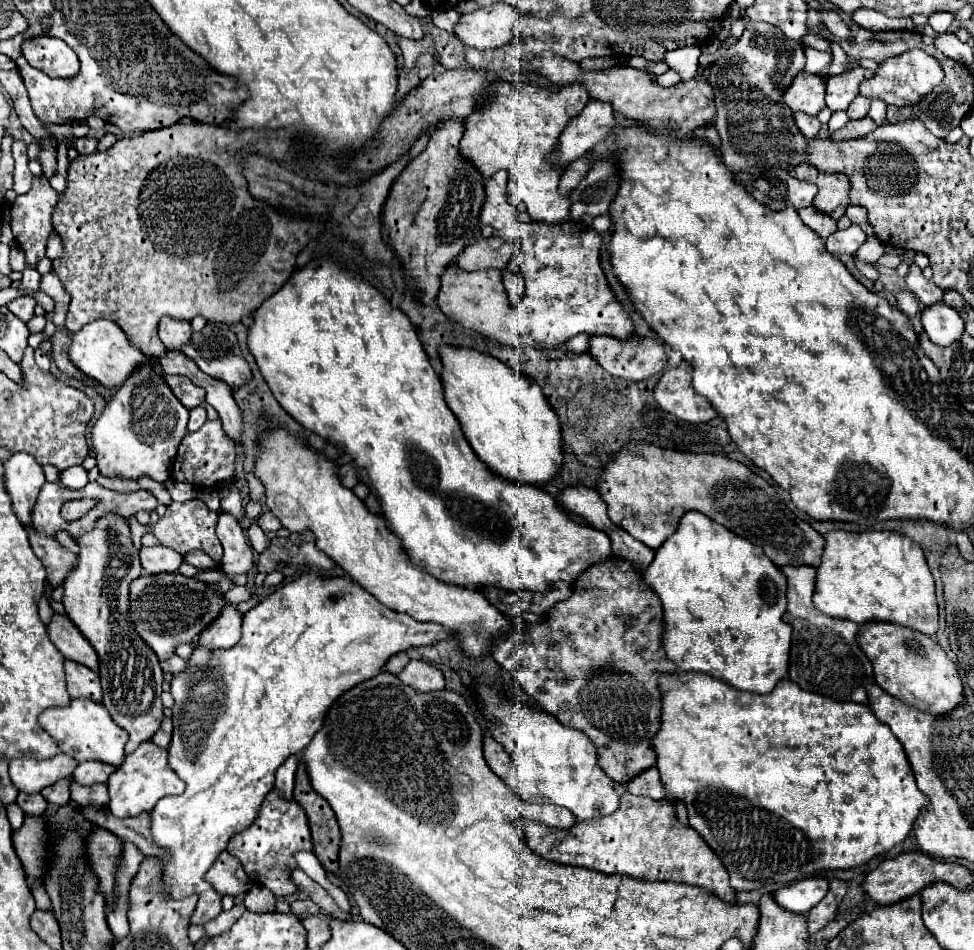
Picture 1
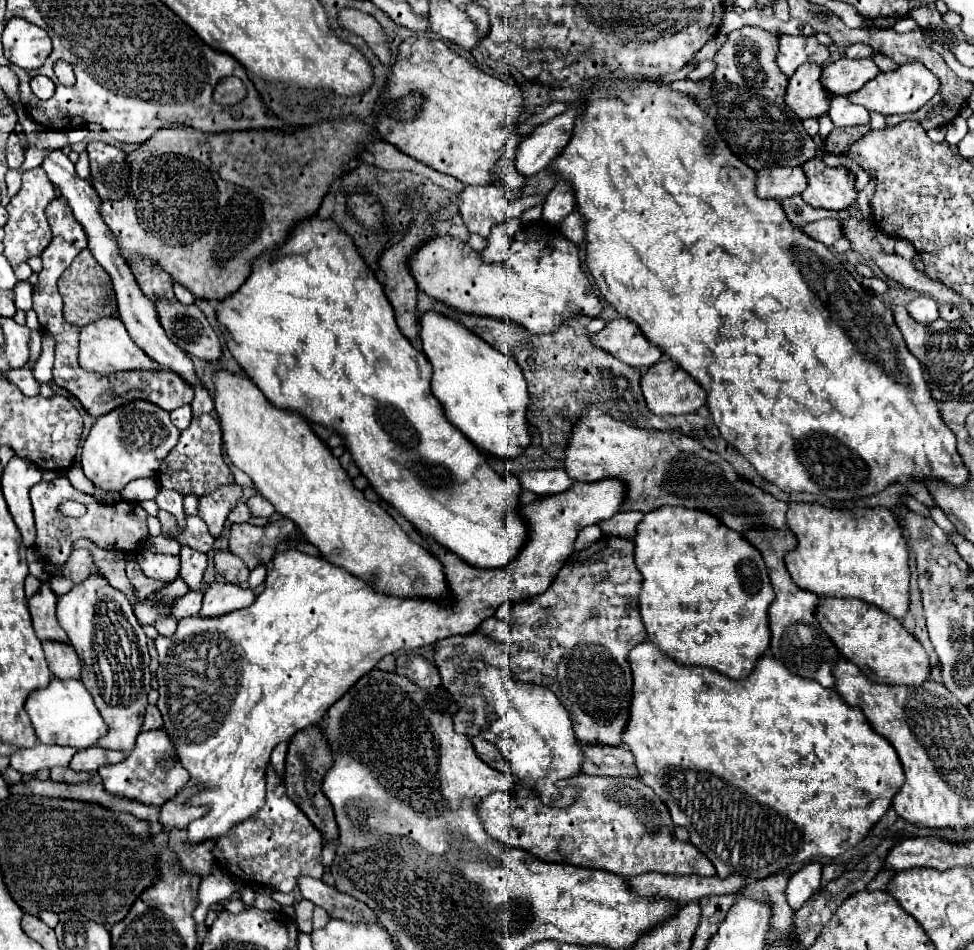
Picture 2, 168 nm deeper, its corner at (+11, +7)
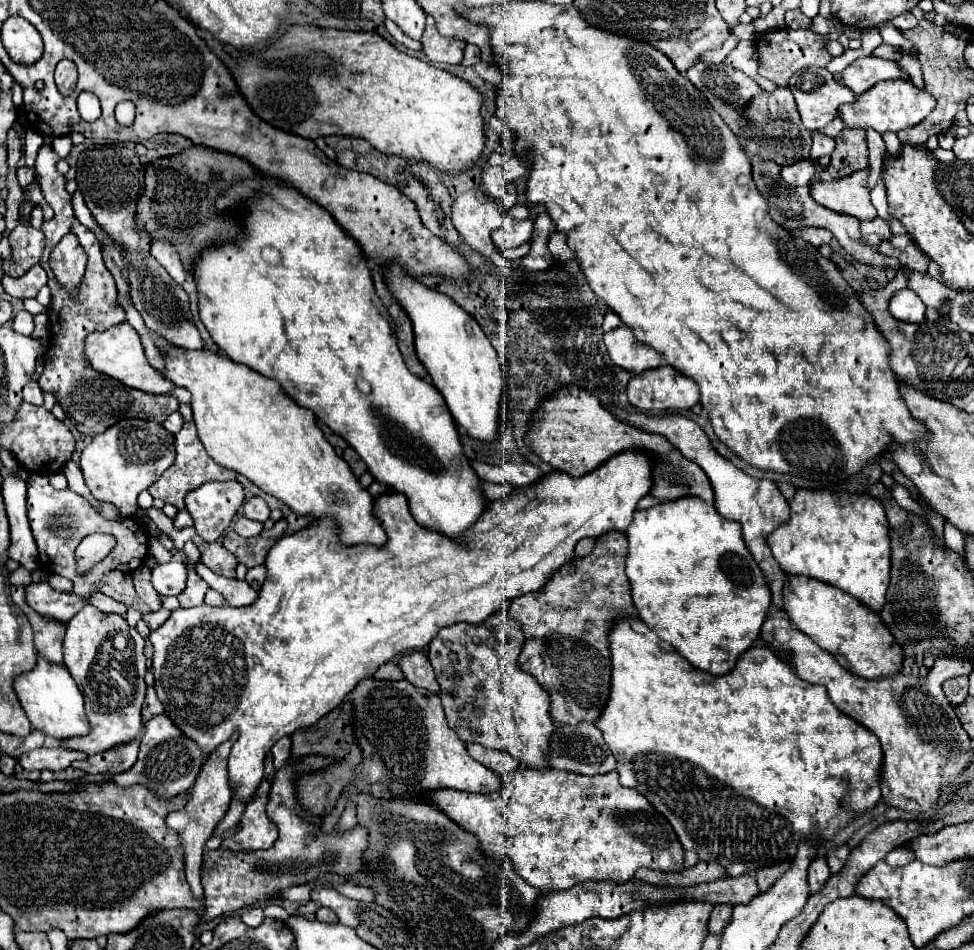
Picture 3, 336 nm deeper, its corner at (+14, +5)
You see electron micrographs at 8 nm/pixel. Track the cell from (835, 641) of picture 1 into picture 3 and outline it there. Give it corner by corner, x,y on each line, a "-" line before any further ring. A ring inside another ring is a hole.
613,410
613,414
623,420
623,422
631,422
635,426
641,426
649,432
657,432
667,436
681,454
685,454
685,458
697,462
705,474
709,476
709,480
713,480
713,490
717,496
717,512
727,518
727,520
735,520
741,524
743,530
743,540
749,548
749,552
753,554
753,558
757,560
761,572
765,574
771,594
773,594
773,606
783,610
783,588
787,584
787,574
779,568
779,564
775,562
775,558
771,556
771,548
767,544
767,536
779,528
781,524
789,522
789,506
787,500
781,496
781,492
777,490
775,482
771,480
755,480
751,476
747,476
745,472
741,472
739,468
735,468
729,460
725,460
723,456
719,456
709,438
705,436
705,432
699,428
697,422
689,420
689,418
677,418
677,416
663,416
663,418
653,418
653,416
643,416
643,414
625,414
625,412
617,412

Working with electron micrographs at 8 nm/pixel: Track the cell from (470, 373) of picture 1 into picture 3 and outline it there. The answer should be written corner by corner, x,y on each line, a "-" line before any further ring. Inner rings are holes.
385,272
389,280
393,280
393,292
397,292
397,298
401,300
401,306
405,312
409,312
409,318
413,322
415,332
415,348
421,364
427,368
431,382
437,386
437,390
443,394
449,412
453,414
459,428
463,428
471,438
481,442
495,442
499,438
499,418
503,408
503,396
507,392
507,366
497,356
497,350
493,344
489,344
487,336
483,334
481,326
455,302
449,302
445,294
433,292
419,284
417,280
405,280
401,272

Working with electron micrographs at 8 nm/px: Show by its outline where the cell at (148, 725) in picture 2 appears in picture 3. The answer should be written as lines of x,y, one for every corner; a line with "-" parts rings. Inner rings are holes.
147,688
147,696
145,696
145,704
143,704
143,720
151,720
153,716
159,716
163,714
163,704
157,700
157,694
155,694
155,688

